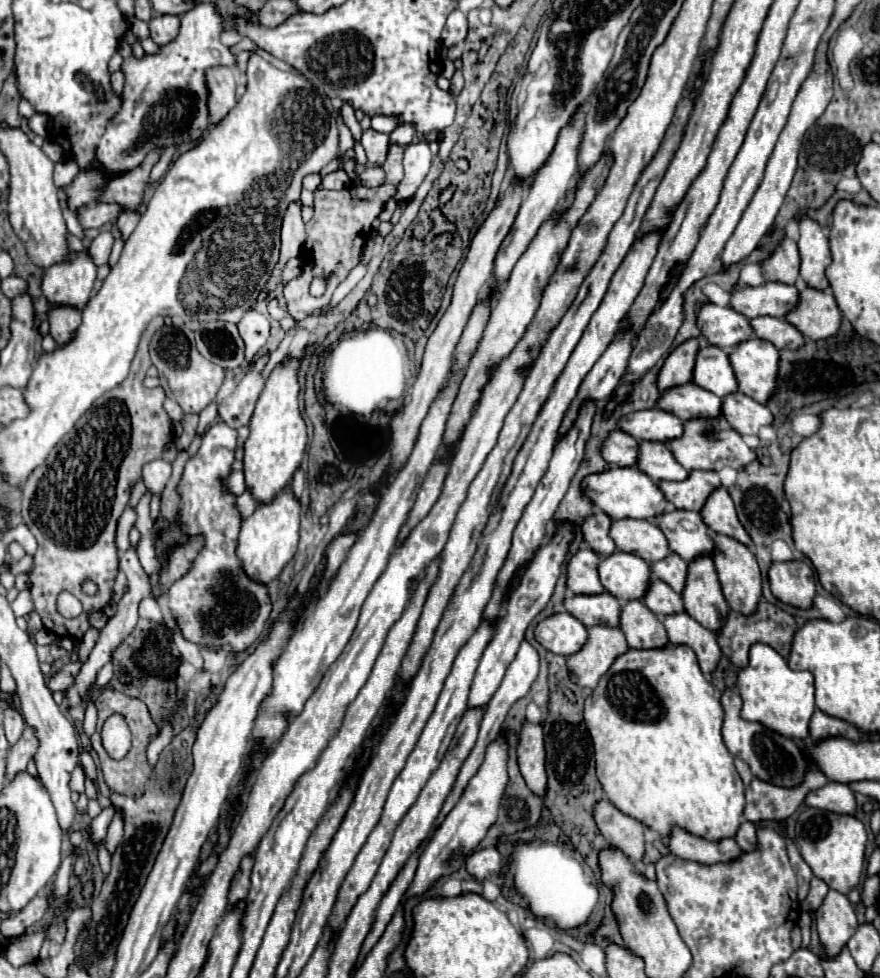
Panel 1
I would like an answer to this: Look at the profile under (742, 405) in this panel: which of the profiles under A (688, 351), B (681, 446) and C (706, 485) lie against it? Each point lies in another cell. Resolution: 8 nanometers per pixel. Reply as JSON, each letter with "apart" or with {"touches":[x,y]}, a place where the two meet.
{"A":"apart","B":{"touches":[732,427]},"C":"apart"}

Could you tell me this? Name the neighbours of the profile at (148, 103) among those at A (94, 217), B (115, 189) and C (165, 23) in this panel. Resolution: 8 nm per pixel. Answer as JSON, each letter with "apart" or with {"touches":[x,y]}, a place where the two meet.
{"A":{"touches":[88,207]},"B":{"touches":[127,170]},"C":{"touches":[176,35]}}

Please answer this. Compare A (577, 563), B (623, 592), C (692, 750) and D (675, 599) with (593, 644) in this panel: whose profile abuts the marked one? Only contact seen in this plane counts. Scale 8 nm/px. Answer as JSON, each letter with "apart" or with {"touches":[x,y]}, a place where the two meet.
{"A":"apart","B":"apart","C":{"touches":[608,667]},"D":"apart"}

